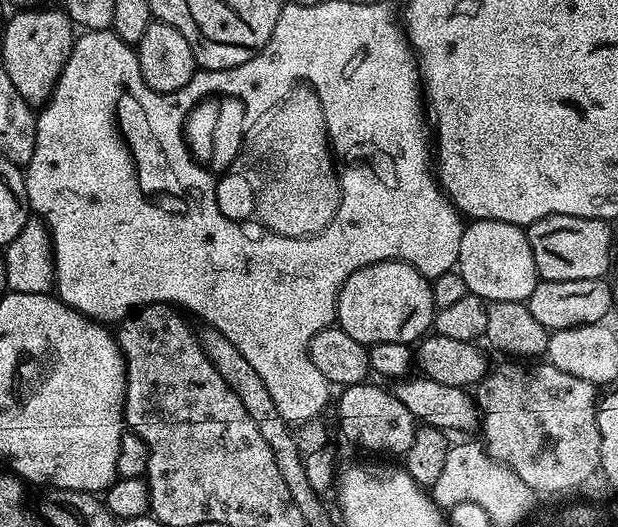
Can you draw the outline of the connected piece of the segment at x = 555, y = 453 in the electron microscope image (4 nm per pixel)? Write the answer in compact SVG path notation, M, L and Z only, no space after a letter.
M522 362L506 363L510 364L487 371L474 392L480 415L480 438L486 452L512 469L536 494L564 492L582 485L599 471L602 463L595 385L560 371L548 362L538 362L542 364L536 366Z

